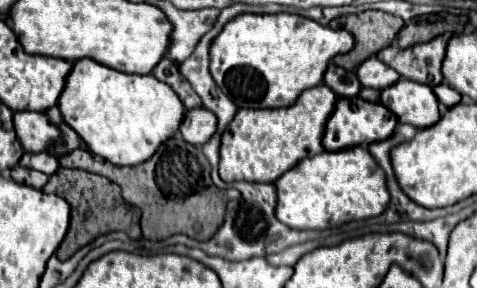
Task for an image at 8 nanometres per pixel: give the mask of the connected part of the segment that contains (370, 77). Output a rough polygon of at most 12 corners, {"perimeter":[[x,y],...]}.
{"perimeter":[[370,57],[358,67],[364,87],[384,89],[400,79],[392,67]]}

